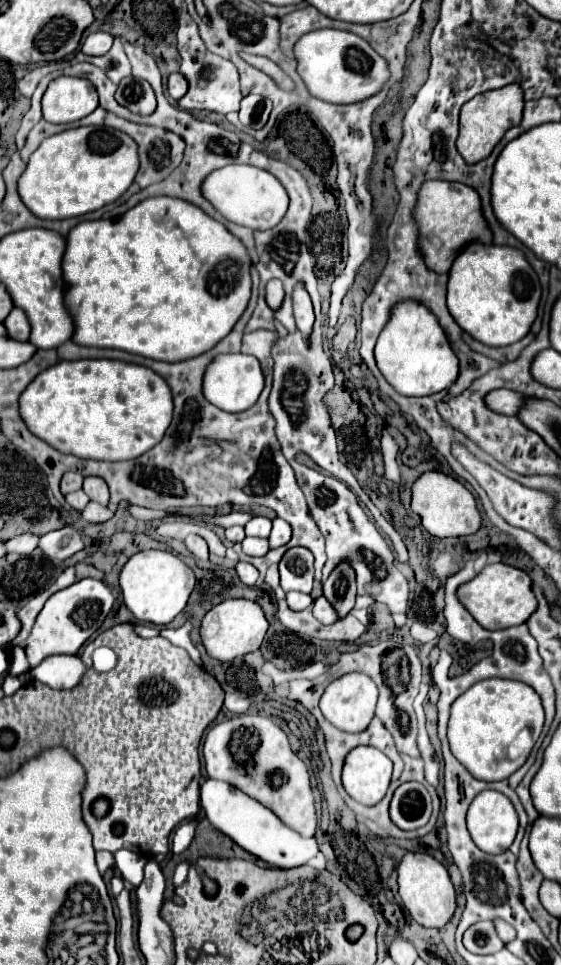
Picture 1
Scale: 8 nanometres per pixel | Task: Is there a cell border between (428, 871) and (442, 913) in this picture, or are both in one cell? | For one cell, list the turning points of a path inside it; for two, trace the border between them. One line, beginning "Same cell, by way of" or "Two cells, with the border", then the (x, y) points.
Same cell, by way of (430, 892)

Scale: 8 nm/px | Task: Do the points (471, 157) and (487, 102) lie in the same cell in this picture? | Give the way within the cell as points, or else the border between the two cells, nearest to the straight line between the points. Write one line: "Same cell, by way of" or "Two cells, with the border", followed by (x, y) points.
Same cell, by way of (482, 134)

